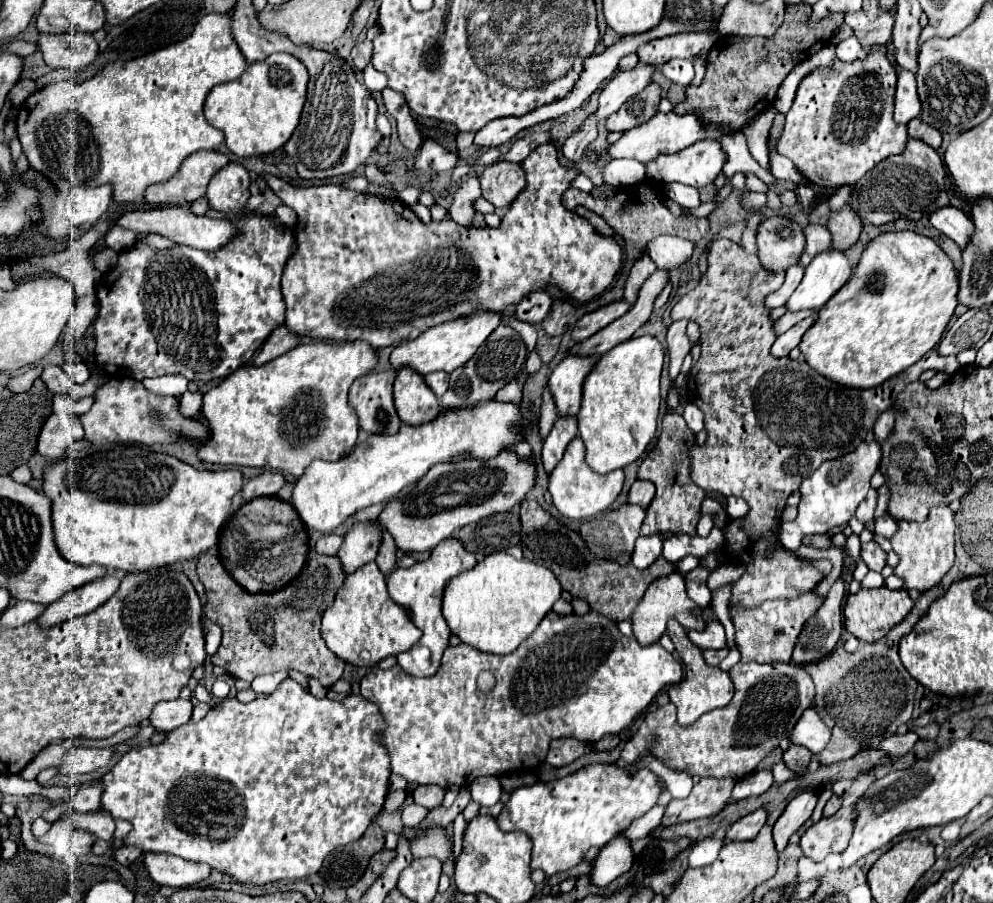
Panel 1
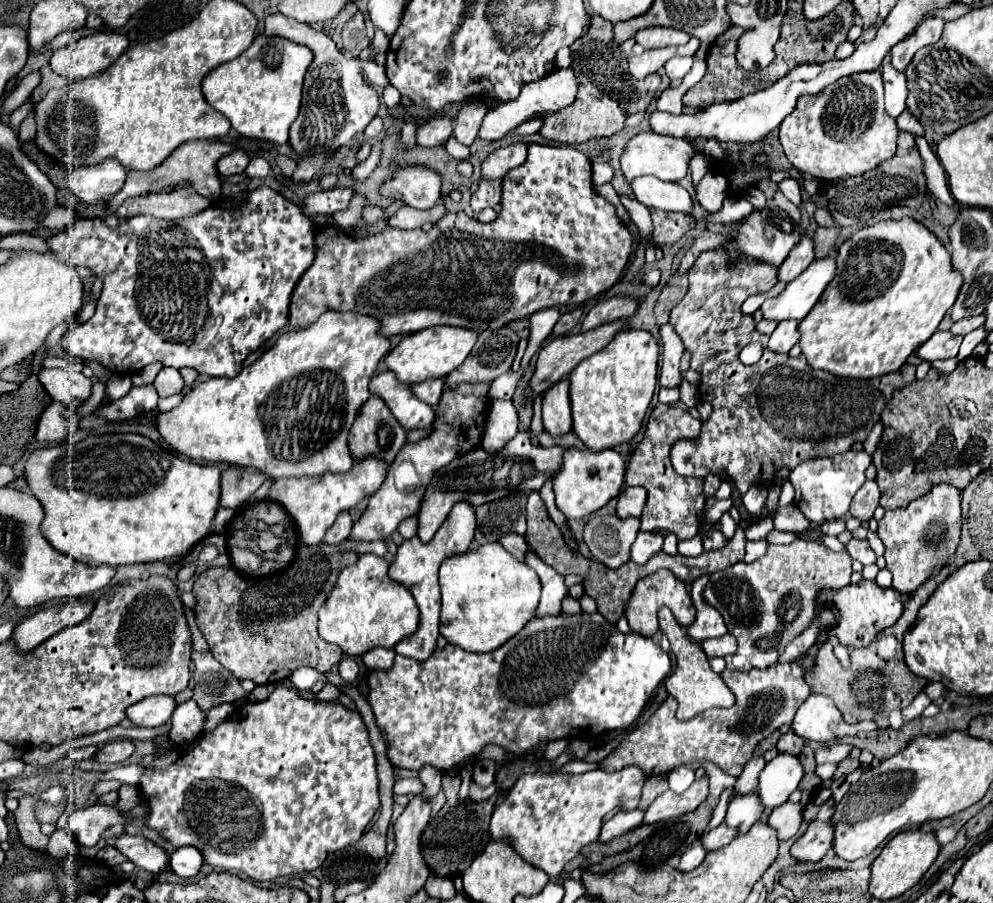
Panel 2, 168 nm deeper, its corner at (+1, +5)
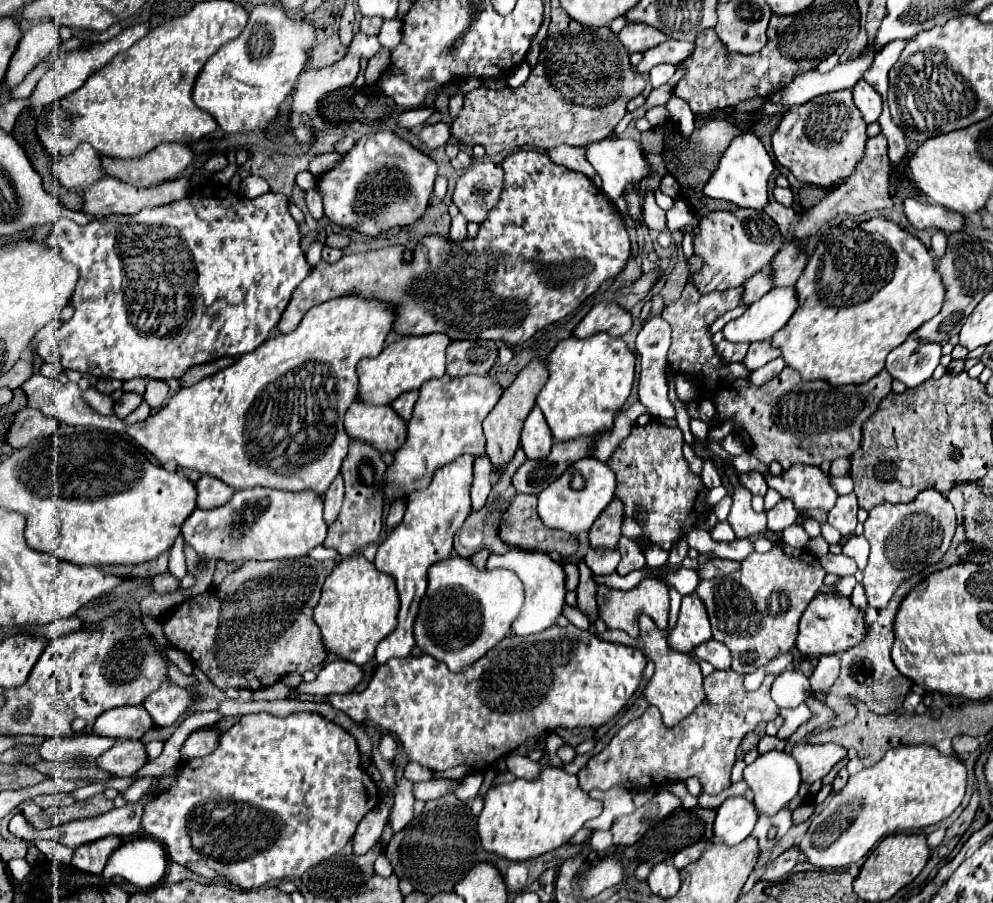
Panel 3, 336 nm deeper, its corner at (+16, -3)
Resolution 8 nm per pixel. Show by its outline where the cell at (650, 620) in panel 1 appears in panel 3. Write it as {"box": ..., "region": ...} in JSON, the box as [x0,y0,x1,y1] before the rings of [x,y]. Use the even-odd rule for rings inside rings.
{"box":[596,578,670,638],"region":[[[656,578],[642,580],[634,590],[618,590],[618,588],[610,588],[610,586],[602,584],[598,588],[596,602],[598,602],[598,616],[606,622],[606,626],[612,628],[612,630],[624,630],[632,638],[638,638],[636,620],[638,620],[640,614],[648,614],[660,630],[666,630],[666,626],[668,626],[670,594],[668,594],[668,586],[660,580],[656,580]]]}

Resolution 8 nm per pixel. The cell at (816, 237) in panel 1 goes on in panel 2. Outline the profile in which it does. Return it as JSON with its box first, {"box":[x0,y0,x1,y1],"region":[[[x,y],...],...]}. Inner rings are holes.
{"box":[779,236,813,282],"region":[[[803,236],[799,244],[791,250],[785,262],[779,266],[779,282],[795,280],[813,262],[813,244],[809,236]]]}

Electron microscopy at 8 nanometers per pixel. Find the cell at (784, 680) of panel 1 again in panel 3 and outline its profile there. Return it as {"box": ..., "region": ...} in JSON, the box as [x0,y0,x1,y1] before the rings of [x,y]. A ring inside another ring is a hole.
{"box":[578,670,780,794],"region":[[[714,670],[704,678],[706,702],[674,728],[666,728],[660,712],[654,706],[648,706],[640,718],[620,728],[610,744],[586,762],[578,772],[580,788],[590,792],[594,788],[608,790],[620,784],[622,788],[632,790],[696,776],[702,784],[702,792],[720,794],[732,784],[730,768],[736,762],[736,750],[742,738],[760,722],[772,722],[778,718],[780,708],[770,698],[772,680],[774,674],[768,674],[758,690],[748,692],[740,674],[734,674],[732,670]]]}

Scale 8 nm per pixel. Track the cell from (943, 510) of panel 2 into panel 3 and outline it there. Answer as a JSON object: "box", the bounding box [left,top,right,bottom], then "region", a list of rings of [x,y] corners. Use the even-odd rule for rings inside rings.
{"box":[864,490,956,608],"region":[[[924,490],[908,504],[882,504],[872,508],[864,522],[864,538],[870,542],[870,558],[864,568],[864,588],[868,604],[886,608],[896,588],[910,576],[924,572],[942,560],[950,548],[956,530],[956,514],[952,504],[936,490]]]}

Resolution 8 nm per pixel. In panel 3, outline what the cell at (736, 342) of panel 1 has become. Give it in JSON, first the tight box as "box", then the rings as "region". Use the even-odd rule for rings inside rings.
{"box":[662,280,892,468],"region":[[[688,280],[682,296],[664,308],[662,318],[672,328],[672,346],[668,352],[670,368],[680,374],[684,372],[694,382],[698,380],[698,392],[708,398],[716,408],[714,422],[734,422],[734,432],[744,440],[744,448],[754,458],[770,464],[780,462],[782,468],[790,468],[796,462],[820,466],[824,460],[836,460],[838,456],[852,456],[862,440],[862,424],[878,408],[878,402],[892,390],[892,376],[882,370],[876,378],[864,384],[830,386],[822,380],[808,382],[806,394],[804,382],[796,370],[786,366],[770,382],[756,386],[752,382],[752,370],[744,368],[742,362],[724,364],[716,356],[710,326],[712,322],[742,304],[744,286],[728,292],[700,294],[698,288]]]}

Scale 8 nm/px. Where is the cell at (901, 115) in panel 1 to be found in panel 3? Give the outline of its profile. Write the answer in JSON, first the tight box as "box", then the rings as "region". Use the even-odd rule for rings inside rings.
{"box":[852,80,882,124],"region":[[[860,80],[852,88],[852,94],[854,94],[854,102],[860,108],[866,124],[878,122],[878,118],[882,114],[882,96],[876,92],[876,88],[866,84],[866,80]]]}

